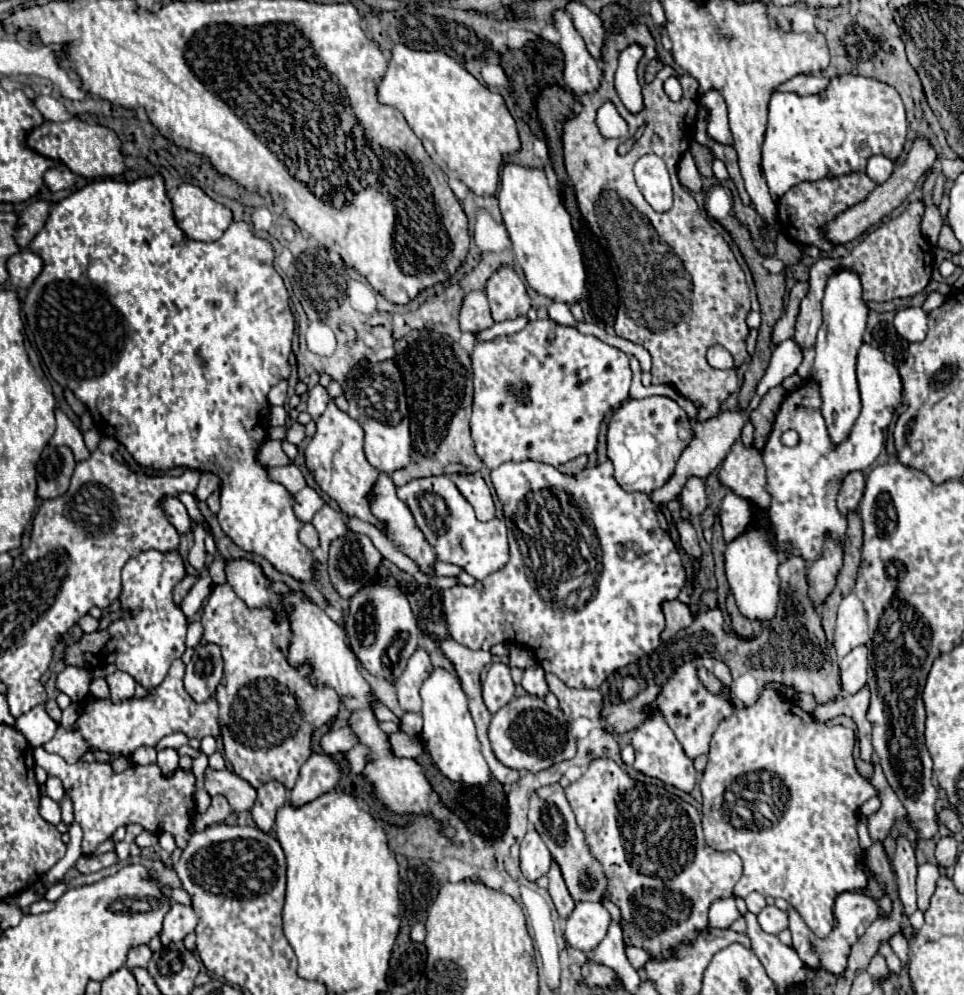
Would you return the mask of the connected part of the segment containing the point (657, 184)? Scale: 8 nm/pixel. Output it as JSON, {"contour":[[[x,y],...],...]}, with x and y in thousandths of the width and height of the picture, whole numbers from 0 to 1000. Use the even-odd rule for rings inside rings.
{"contour":[[[669,156],[659,164],[659,182],[667,198],[679,212],[692,212],[696,208],[696,184],[690,164],[682,156]]]}

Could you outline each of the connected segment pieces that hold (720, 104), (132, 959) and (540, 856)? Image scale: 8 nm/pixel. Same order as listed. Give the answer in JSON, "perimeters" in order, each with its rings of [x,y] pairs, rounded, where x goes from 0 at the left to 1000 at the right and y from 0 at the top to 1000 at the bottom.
{"perimeters":[[[[735,91],[729,97],[729,106],[735,110],[735,128],[733,134],[738,140],[758,146],[758,132],[756,132],[756,124],[754,124],[754,108],[752,102],[748,99],[748,95],[744,95],[744,91]]],[[[146,950],[146,952],[138,952],[134,956],[134,962],[132,962],[132,972],[134,974],[140,974],[140,972],[152,972],[157,964],[157,954],[152,950]]],[[[549,835],[540,847],[540,877],[549,885],[557,885],[559,881],[567,879],[572,867],[572,857],[565,851],[563,843],[557,835]]]]}

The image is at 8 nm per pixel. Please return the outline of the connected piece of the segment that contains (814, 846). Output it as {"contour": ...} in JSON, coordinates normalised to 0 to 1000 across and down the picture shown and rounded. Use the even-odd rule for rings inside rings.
{"contour":[[[794,692],[783,709],[765,713],[750,723],[740,737],[735,749],[735,765],[727,781],[727,797],[729,797],[729,837],[735,851],[742,855],[762,855],[771,863],[771,881],[762,889],[762,902],[773,902],[779,895],[789,897],[791,902],[810,902],[814,904],[835,926],[835,930],[848,940],[858,942],[866,930],[864,924],[864,910],[870,897],[874,895],[895,895],[899,891],[899,871],[897,859],[891,851],[889,841],[889,815],[891,811],[910,799],[910,793],[895,783],[885,765],[885,749],[887,739],[883,733],[872,729],[856,729],[845,725],[839,717],[835,717],[823,705],[812,703],[802,692]],[[773,775],[802,775],[802,779],[810,779],[812,787],[823,791],[823,815],[814,819],[814,823],[804,825],[779,825],[775,831],[762,833],[777,833],[777,835],[760,835],[760,831],[752,831],[752,823],[748,823],[748,795],[765,779],[773,779]]]}

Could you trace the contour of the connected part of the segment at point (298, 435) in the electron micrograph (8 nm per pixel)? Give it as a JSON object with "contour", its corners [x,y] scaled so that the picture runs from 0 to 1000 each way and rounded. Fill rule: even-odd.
{"contour":[[[302,425],[302,429],[298,431],[298,443],[304,447],[310,447],[316,441],[316,429],[312,425]]]}

